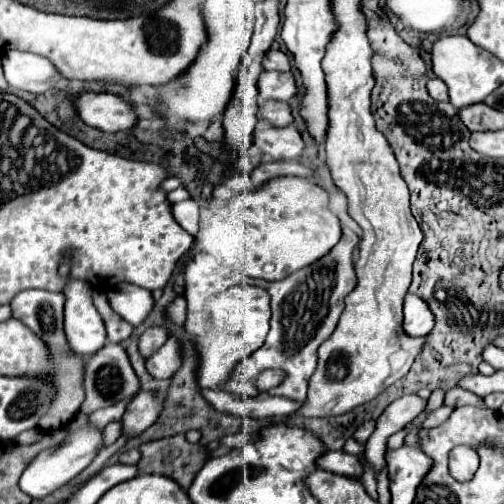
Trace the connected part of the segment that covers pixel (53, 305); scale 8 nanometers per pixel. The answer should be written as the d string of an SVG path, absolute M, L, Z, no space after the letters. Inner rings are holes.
M28 289L18 293L12 299L10 307L12 307L12 317L22 321L44 343L48 343L54 355L70 353L70 345L62 329L62 309L64 309L62 293Z

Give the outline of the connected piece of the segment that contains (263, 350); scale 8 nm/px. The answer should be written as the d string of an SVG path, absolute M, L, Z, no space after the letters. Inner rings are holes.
M344 227L340 243L326 257L318 259L306 269L274 283L266 283L262 279L250 279L252 285L266 289L268 295L272 297L270 333L266 337L266 343L256 353L252 353L250 357L242 359L236 365L236 369L220 389L236 393L240 397L256 397L254 381L258 373L268 367L270 369L274 367L286 371L286 381L270 389L270 395L290 397L292 401L304 401L308 381L316 369L316 359L318 359L316 349L336 329L340 313L344 311L344 297L356 287L356 273L352 267L352 253L356 243L358 235L352 233L348 227Z

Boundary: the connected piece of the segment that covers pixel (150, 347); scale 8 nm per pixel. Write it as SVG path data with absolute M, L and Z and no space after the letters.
M154 325L154 327L146 329L142 333L142 337L140 337L140 353L142 353L142 357L148 357L152 351L156 351L166 341L166 337L168 337L168 331L164 327Z

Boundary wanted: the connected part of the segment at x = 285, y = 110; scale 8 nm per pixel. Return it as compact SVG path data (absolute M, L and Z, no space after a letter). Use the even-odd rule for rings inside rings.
M266 101L260 109L260 115L272 127L286 127L294 121L290 105L284 103L284 101Z

